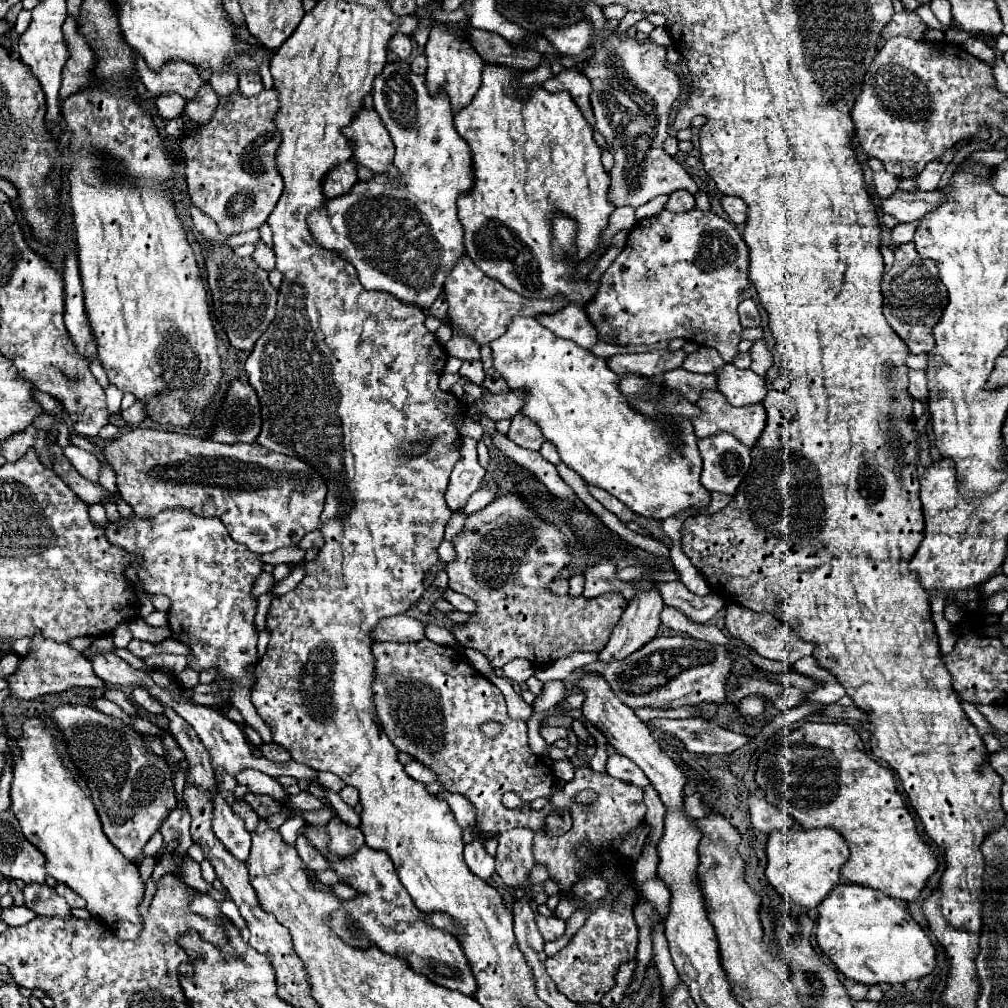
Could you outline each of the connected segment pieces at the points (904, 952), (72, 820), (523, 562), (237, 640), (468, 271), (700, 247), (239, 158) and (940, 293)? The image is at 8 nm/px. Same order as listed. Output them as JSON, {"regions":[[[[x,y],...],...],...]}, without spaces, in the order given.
{"regions":[[[[841,883],[831,891],[827,899],[817,907],[819,919],[817,919],[817,943],[821,951],[837,965],[837,969],[847,977],[863,985],[903,985],[909,979],[921,979],[929,975],[935,969],[935,947],[925,935],[925,931],[913,921],[911,913],[901,907],[895,899],[889,895],[883,895],[875,889],[853,885],[853,883]]],[[[29,717],[21,729],[21,737],[13,747],[15,761],[11,781],[11,813],[15,813],[21,833],[43,853],[47,875],[83,895],[91,917],[109,925],[113,917],[139,923],[139,903],[143,899],[139,869],[133,861],[115,851],[105,837],[93,799],[85,795],[63,765],[55,739],[45,723],[37,717]]],[[[515,493],[497,497],[481,511],[471,513],[463,531],[455,535],[451,543],[455,547],[455,559],[447,563],[449,587],[467,595],[477,605],[471,617],[463,625],[453,627],[451,633],[463,647],[471,647],[483,653],[493,669],[501,669],[505,663],[517,657],[523,657],[541,669],[561,657],[571,655],[573,651],[601,651],[627,607],[625,599],[617,593],[587,601],[585,597],[557,597],[549,591],[549,583],[571,559],[563,545],[563,533],[551,523],[541,521],[535,511],[529,509],[529,505],[523,503]]],[[[173,509],[163,511],[155,519],[119,519],[119,523],[109,523],[105,529],[105,535],[111,543],[117,547],[123,547],[135,557],[133,567],[137,569],[139,577],[145,583],[145,591],[149,593],[161,593],[167,595],[173,603],[169,609],[169,629],[171,637],[185,643],[193,655],[187,657],[189,667],[195,671],[205,669],[219,669],[217,683],[221,685],[221,695],[231,697],[229,681],[237,681],[245,687],[253,687],[255,673],[251,671],[251,665],[255,665],[257,659],[257,631],[253,627],[255,607],[257,601],[251,597],[251,585],[257,579],[257,575],[263,571],[259,555],[251,553],[247,547],[235,543],[229,535],[225,525],[213,517],[203,519],[197,515],[191,515],[191,511],[185,509]]],[[[463,255],[451,275],[445,281],[445,299],[449,303],[447,317],[451,321],[451,327],[457,329],[461,335],[467,335],[477,345],[489,345],[493,339],[501,337],[503,331],[507,331],[513,317],[537,317],[541,313],[555,313],[557,309],[565,307],[567,303],[561,297],[555,299],[527,299],[511,289],[503,287],[499,281],[489,279],[479,271],[467,255]]],[[[663,209],[661,213],[649,217],[649,219],[643,219],[639,221],[631,233],[629,233],[629,239],[627,239],[627,245],[623,247],[623,251],[617,255],[617,259],[609,265],[609,269],[603,273],[601,277],[601,285],[599,285],[599,291],[595,295],[595,299],[589,303],[587,307],[587,313],[589,313],[589,319],[593,321],[595,329],[599,331],[599,335],[603,337],[617,337],[621,345],[655,345],[659,341],[671,341],[671,339],[687,339],[687,341],[693,341],[697,345],[703,345],[703,347],[715,347],[719,351],[719,355],[723,357],[725,363],[731,363],[735,359],[735,355],[739,353],[737,345],[741,341],[741,331],[743,327],[739,325],[739,315],[737,315],[737,305],[747,299],[749,295],[749,281],[747,281],[747,267],[749,267],[749,249],[745,245],[745,241],[741,239],[739,231],[733,227],[733,223],[721,219],[719,215],[715,215],[713,211],[709,213],[701,213],[699,209],[693,209],[693,211],[687,211],[687,213],[671,213],[667,209]]],[[[275,87],[263,89],[251,99],[235,91],[229,97],[219,97],[219,105],[209,123],[197,127],[189,125],[185,127],[185,135],[181,137],[189,197],[193,205],[209,215],[217,223],[219,231],[227,235],[259,229],[267,221],[269,213],[275,209],[275,203],[283,193],[283,179],[275,163],[279,151],[279,129],[275,127],[275,111],[279,111],[279,95],[275,95]]],[[[905,243],[895,249],[895,265],[883,275],[883,315],[891,329],[903,339],[909,353],[929,353],[935,347],[931,329],[941,319],[941,311],[947,305],[947,291],[939,279],[935,263],[921,259],[913,243]]]]}

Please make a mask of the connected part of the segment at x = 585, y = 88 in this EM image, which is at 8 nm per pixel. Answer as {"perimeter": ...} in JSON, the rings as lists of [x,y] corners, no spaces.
{"perimeter":[[[565,69],[559,75],[547,79],[543,83],[543,87],[547,91],[551,91],[551,93],[555,93],[555,91],[569,91],[571,99],[581,109],[581,113],[587,119],[587,123],[594,128],[595,117],[593,117],[593,109],[591,109],[591,103],[589,103],[591,83],[585,79],[585,75],[581,75],[577,69]]]}

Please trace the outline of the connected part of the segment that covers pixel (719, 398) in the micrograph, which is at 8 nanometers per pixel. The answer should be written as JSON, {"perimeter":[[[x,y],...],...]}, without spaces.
{"perimeter":[[[705,391],[695,405],[699,407],[701,415],[691,419],[691,423],[699,439],[709,437],[717,431],[727,431],[743,445],[753,447],[767,421],[761,403],[747,407],[733,407],[719,391]]]}

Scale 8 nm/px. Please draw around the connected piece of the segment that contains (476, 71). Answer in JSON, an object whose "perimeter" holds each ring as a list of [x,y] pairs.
{"perimeter":[[[443,25],[433,27],[429,41],[427,41],[427,47],[425,47],[425,57],[427,57],[425,81],[427,81],[429,93],[431,95],[445,93],[449,97],[453,113],[463,109],[467,103],[471,103],[471,99],[475,97],[475,93],[479,89],[485,63],[477,55],[477,51],[469,45],[469,41],[465,39],[465,33],[461,29],[443,27]]]}

